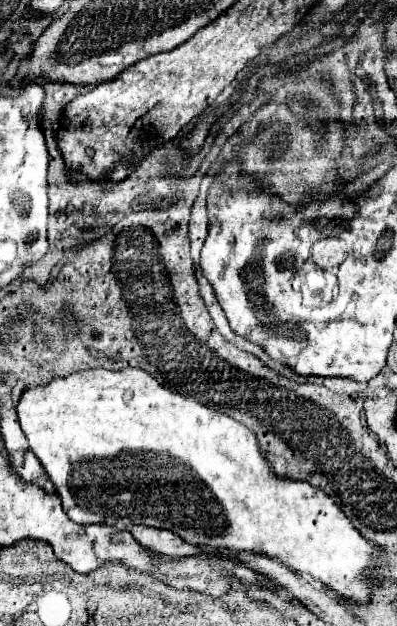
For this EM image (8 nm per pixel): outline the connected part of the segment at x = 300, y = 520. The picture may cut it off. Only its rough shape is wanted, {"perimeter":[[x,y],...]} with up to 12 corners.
{"perimeter":[[148,371],[26,389],[78,523],[256,551],[366,603],[380,549]]}

